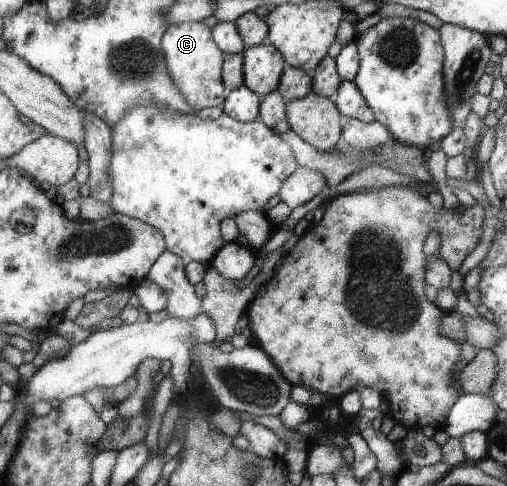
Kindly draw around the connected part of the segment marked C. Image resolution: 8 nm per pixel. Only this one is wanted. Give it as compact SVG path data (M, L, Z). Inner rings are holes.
M203 20L197 22L181 22L171 25L163 35L162 48L166 54L167 68L178 84L178 88L186 94L187 101L195 113L212 106L222 107L229 94L222 80L222 64L225 53L217 45L211 30Z

